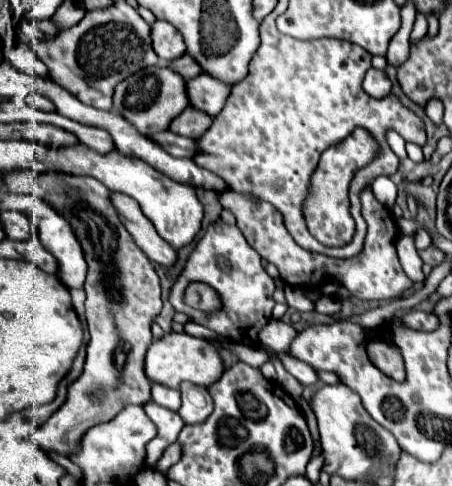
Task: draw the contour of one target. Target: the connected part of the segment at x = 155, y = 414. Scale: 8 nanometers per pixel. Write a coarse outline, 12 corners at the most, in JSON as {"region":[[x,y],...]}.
{"region":[[152,401],[146,415],[158,427],[158,435],[146,445],[146,463],[154,461],[176,441],[184,423],[180,415]]}

